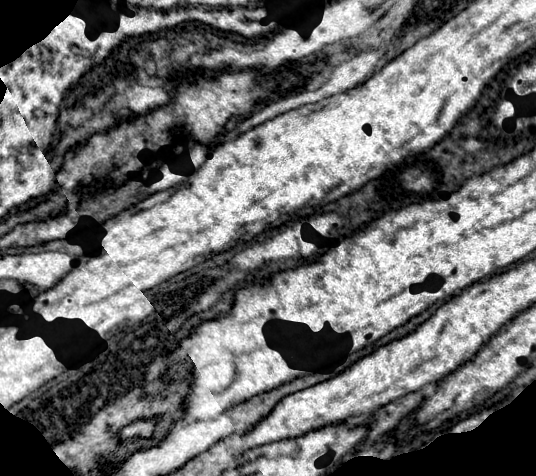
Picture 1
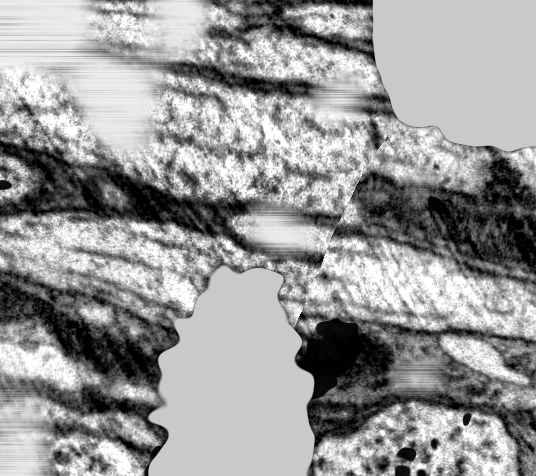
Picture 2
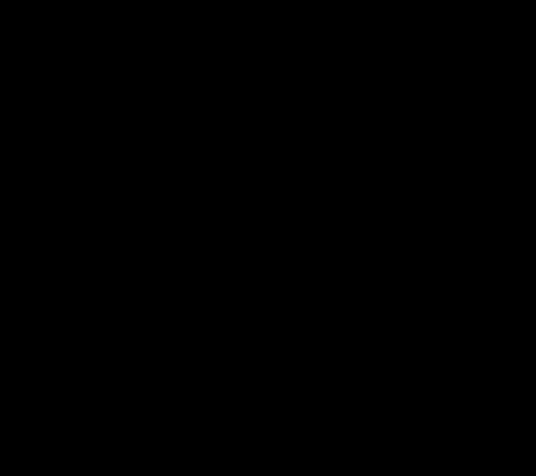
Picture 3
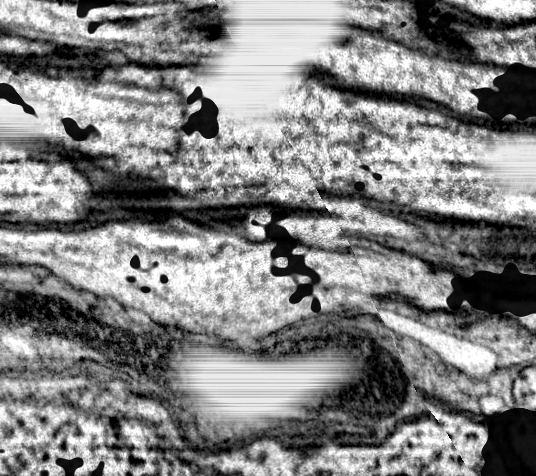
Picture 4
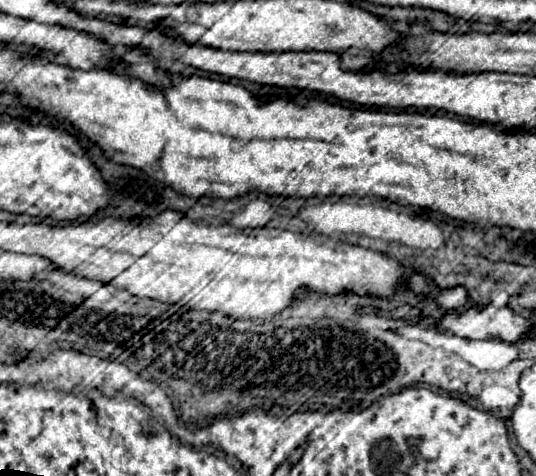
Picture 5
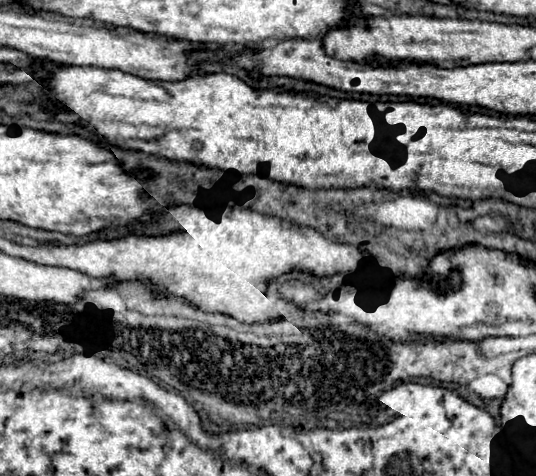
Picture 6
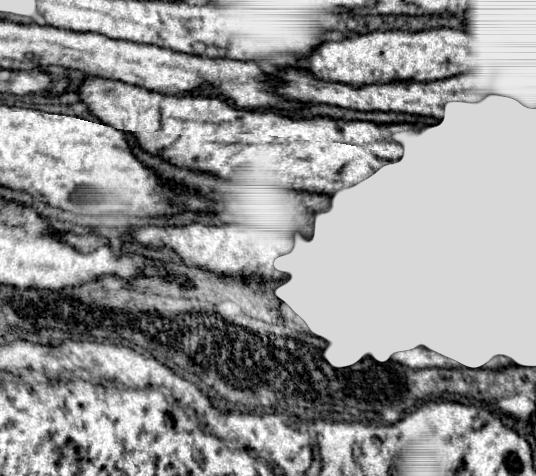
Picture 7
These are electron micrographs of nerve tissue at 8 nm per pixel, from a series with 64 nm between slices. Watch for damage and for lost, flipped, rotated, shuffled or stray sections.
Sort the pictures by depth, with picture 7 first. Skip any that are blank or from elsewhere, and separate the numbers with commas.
7, 6, 5, 4, 2, 1

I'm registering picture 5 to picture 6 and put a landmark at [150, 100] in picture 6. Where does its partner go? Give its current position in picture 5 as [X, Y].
[151, 112]

